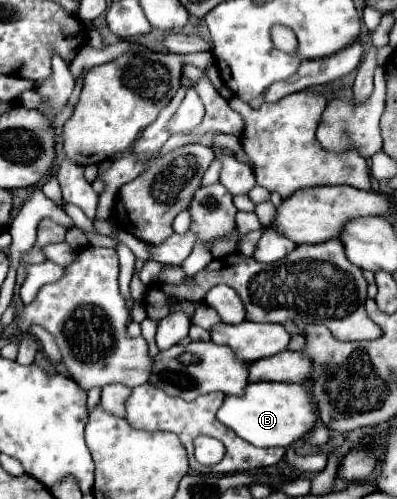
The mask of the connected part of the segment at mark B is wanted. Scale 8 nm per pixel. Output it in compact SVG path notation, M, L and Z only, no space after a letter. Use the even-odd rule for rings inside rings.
M254 382L248 384L244 394L226 396L216 418L234 430L240 438L258 448L290 446L292 442L304 438L314 426L316 412L314 404L302 384L284 384L284 382Z

